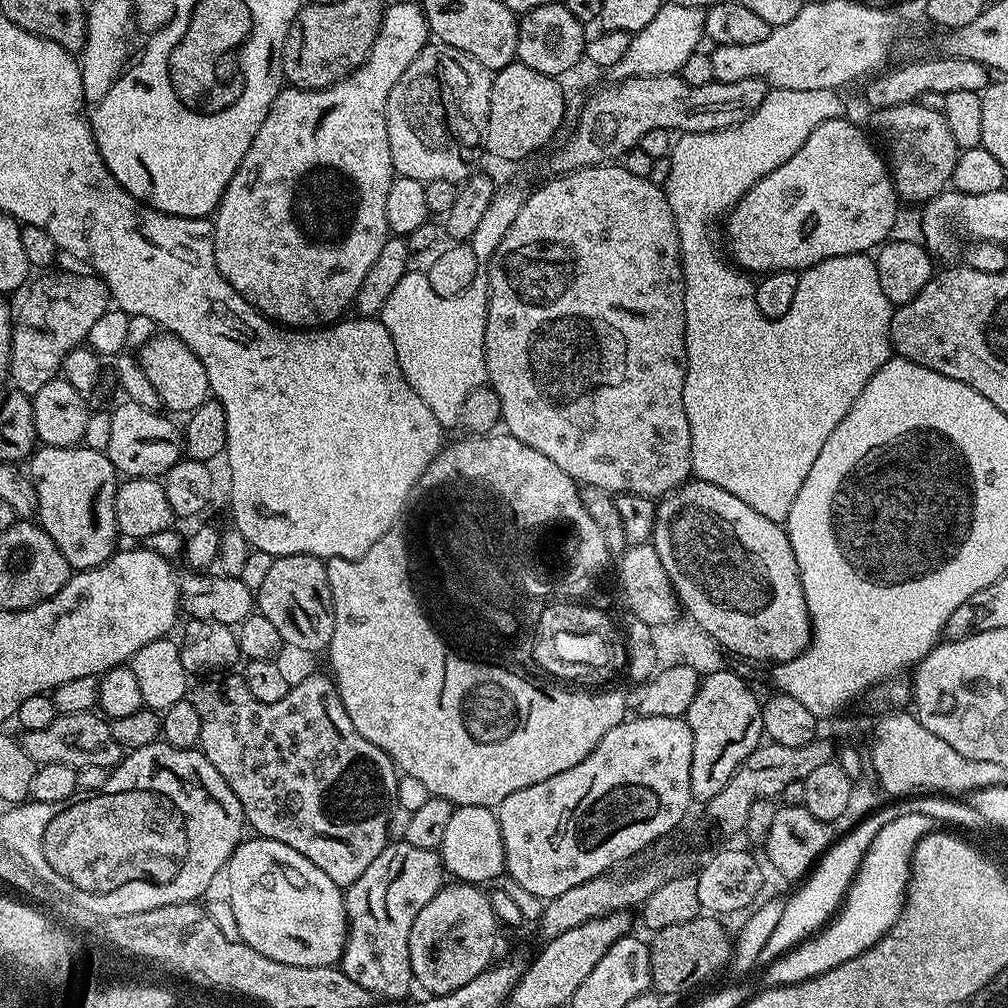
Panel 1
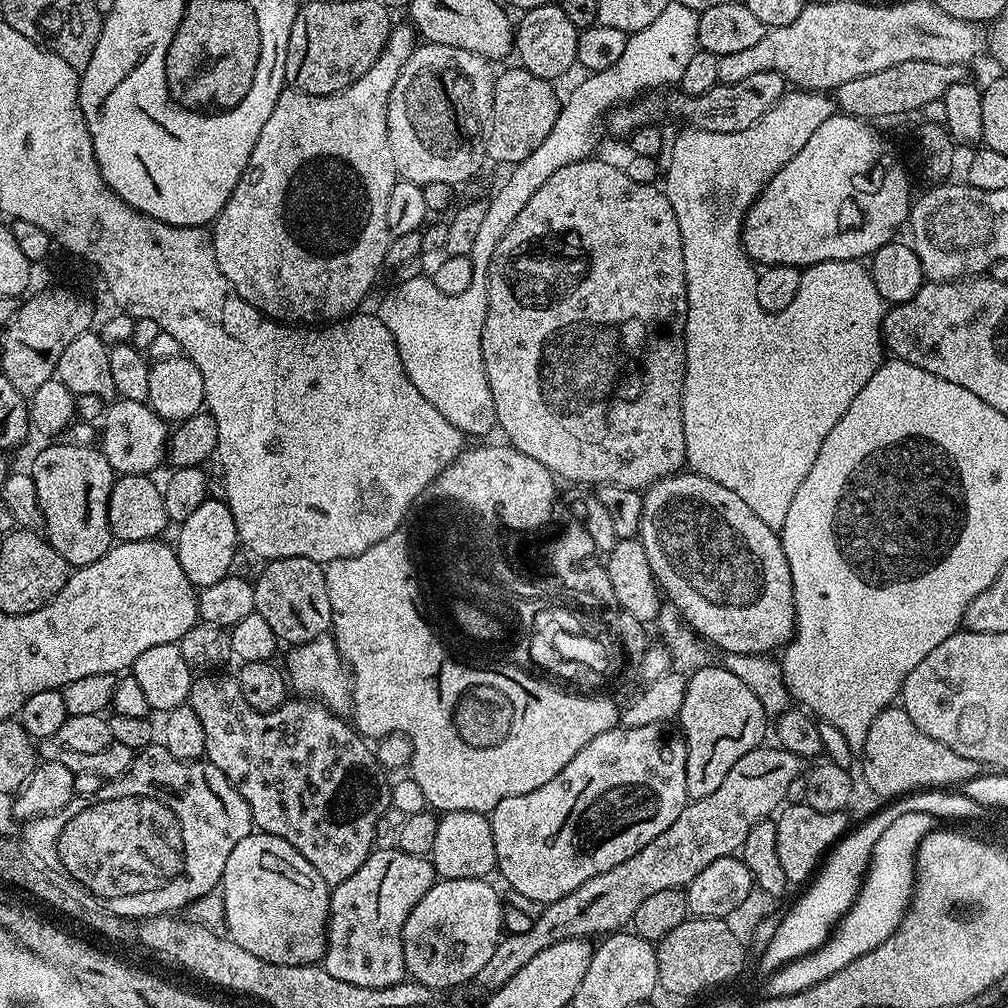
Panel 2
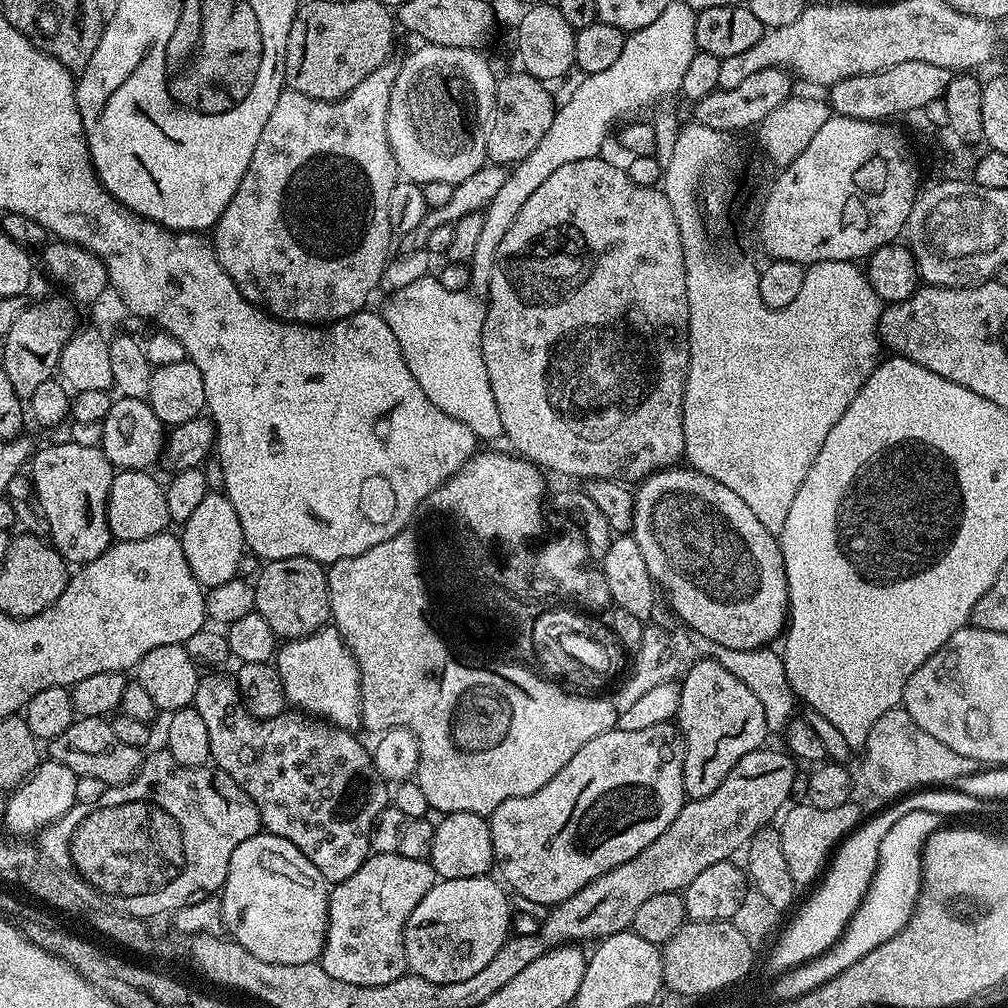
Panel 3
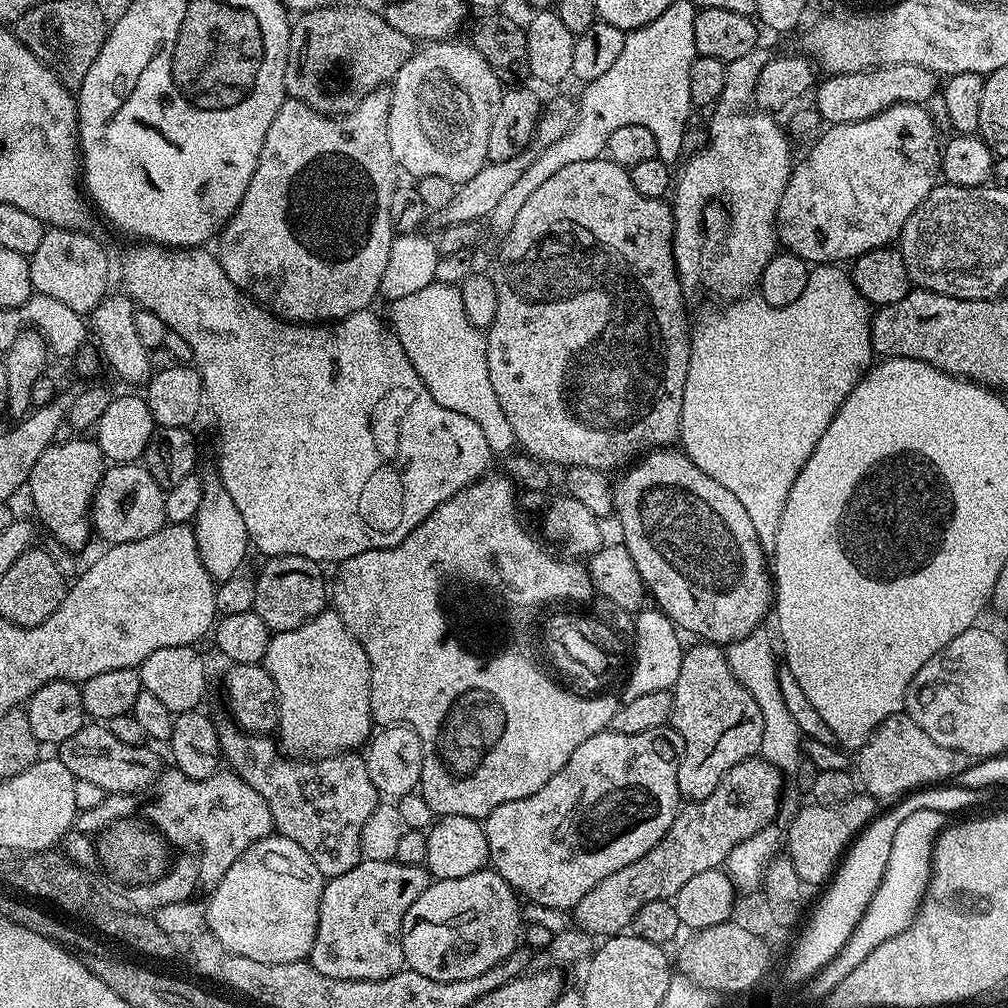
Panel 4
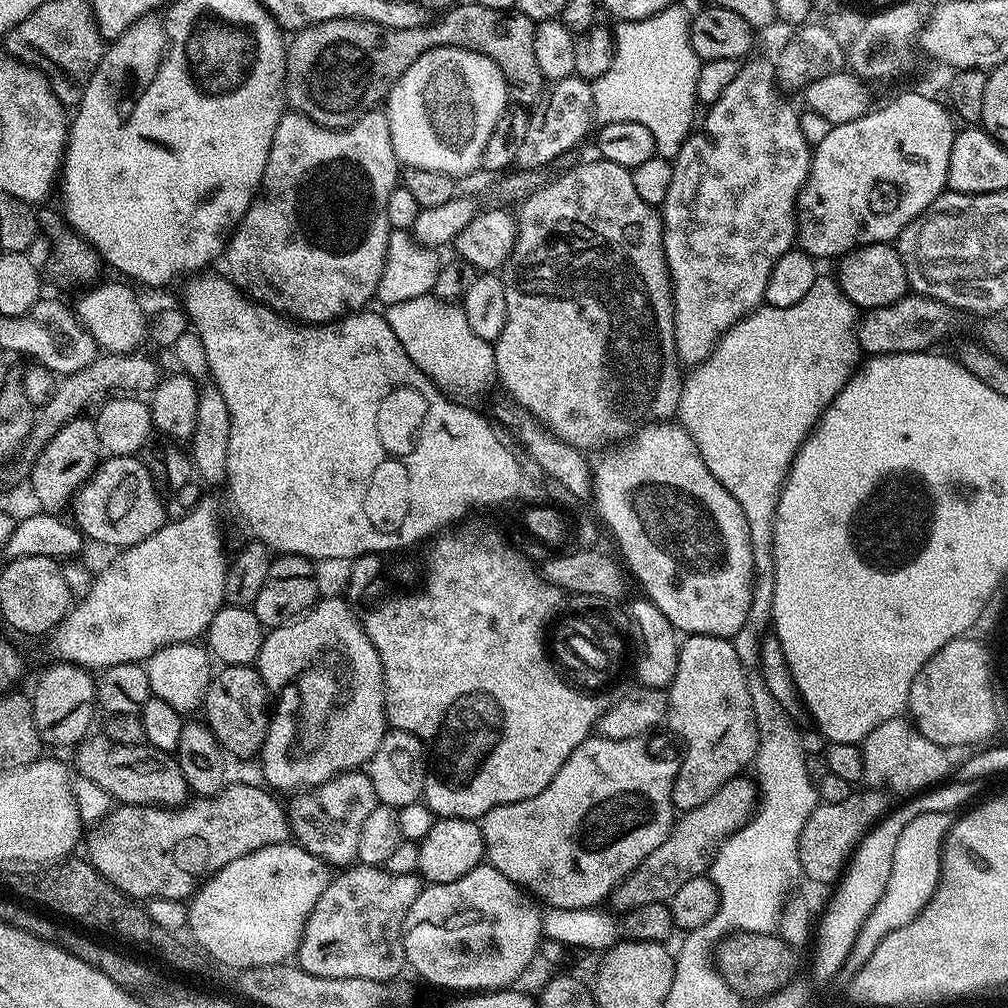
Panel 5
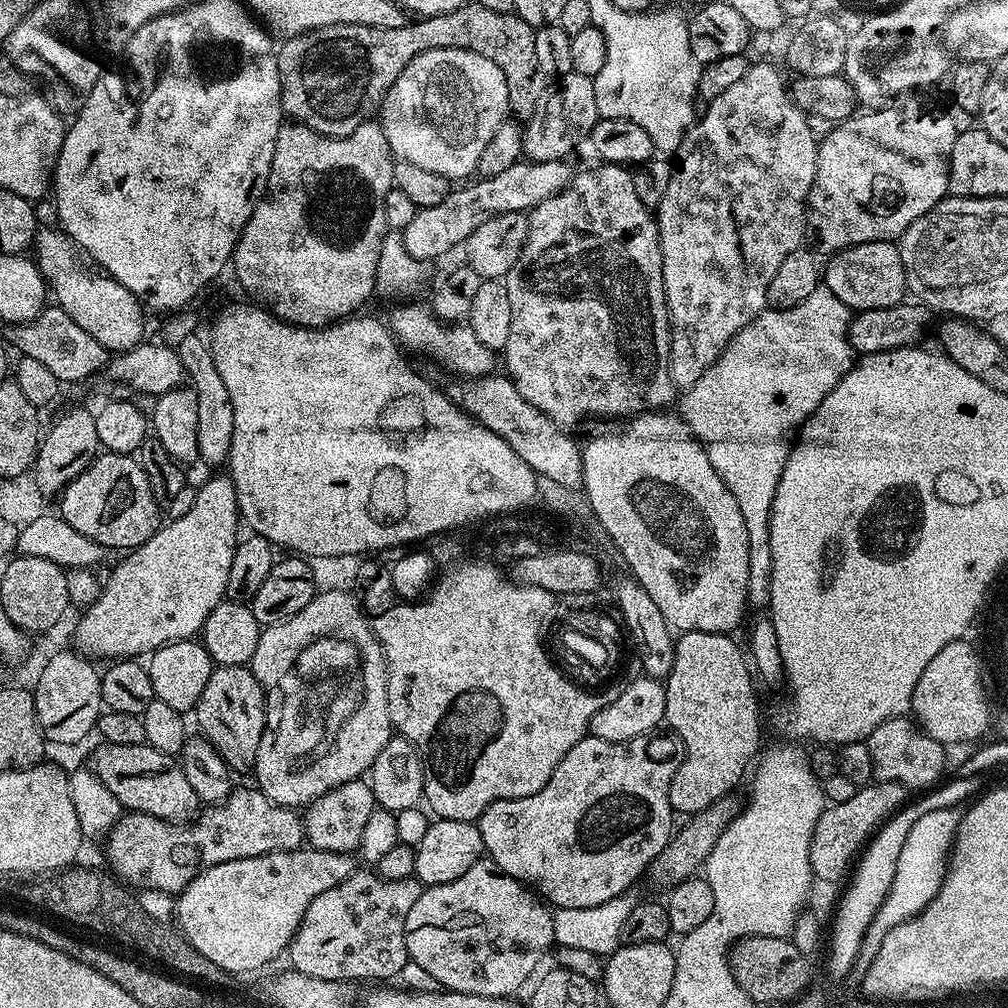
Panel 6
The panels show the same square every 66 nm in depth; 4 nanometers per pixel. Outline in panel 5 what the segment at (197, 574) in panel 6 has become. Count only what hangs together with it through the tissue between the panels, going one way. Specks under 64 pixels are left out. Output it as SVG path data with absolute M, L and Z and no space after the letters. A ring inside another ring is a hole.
M208 498L201 499L193 512L187 512L185 516L177 516L171 522L165 522L150 538L138 542L134 546L117 551L116 556L101 572L95 573L90 590L85 596L79 597L64 615L64 620L51 633L52 648L57 652L59 659L65 664L77 664L80 668L89 670L103 670L110 666L119 664L138 664L146 662L158 650L162 650L171 644L187 644L196 642L207 633L214 614L218 614L220 608L225 607L224 583L226 582L226 556L220 546L218 532L216 530L216 508L208 501Z

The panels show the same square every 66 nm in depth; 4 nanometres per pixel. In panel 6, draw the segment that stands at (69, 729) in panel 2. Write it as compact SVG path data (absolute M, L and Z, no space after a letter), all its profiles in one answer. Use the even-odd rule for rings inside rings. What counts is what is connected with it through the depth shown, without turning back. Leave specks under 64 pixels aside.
M103 742L97 745L92 752L91 771L95 772L102 786L106 786L106 790L118 798L121 809L145 812L165 822L187 821L197 811L194 786L190 786L186 774L180 769L177 757L162 754L147 742L138 746L118 746Z

